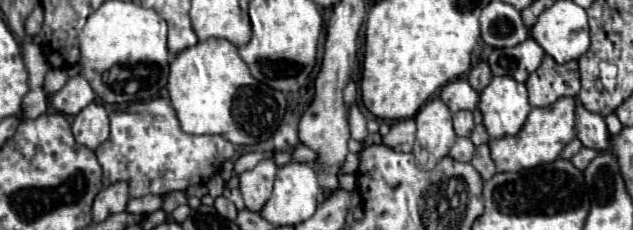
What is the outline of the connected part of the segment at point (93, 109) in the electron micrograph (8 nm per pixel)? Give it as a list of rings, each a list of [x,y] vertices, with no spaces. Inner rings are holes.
[[[88,104],[72,122],[72,134],[78,144],[96,150],[104,140],[108,140],[110,126],[108,114],[102,104]]]

